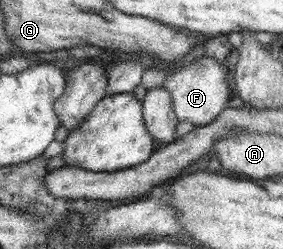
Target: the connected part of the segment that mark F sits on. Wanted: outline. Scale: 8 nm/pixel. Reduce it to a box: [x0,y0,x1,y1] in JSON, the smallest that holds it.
[161,56,229,127]

